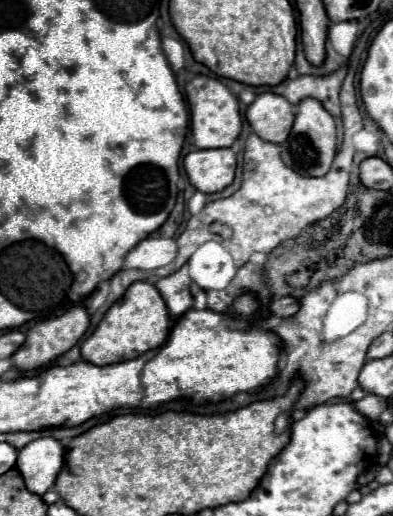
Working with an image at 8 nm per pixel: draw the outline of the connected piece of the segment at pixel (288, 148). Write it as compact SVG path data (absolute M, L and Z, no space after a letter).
M305 98L297 104L295 124L291 128L289 138L281 144L281 160L291 168L297 170L301 176L325 176L331 168L335 158L335 122L331 114L321 106L321 102L313 98Z

